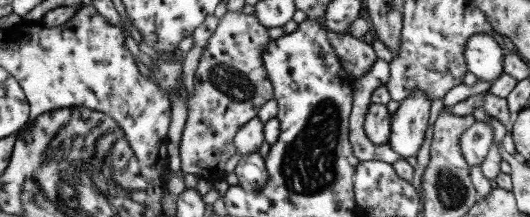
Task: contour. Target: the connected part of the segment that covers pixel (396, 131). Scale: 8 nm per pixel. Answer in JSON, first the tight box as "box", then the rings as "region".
{"box":[388,88,430,157],"region":[[[413,88],[411,98],[399,103],[389,123],[388,145],[401,157],[415,156],[427,128],[430,102],[421,89]]]}

